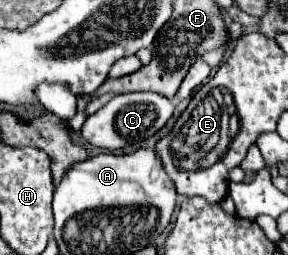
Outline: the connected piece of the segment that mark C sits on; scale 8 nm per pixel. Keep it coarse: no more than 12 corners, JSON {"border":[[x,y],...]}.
{"border":[[158,93],[116,95],[90,115],[82,139],[122,149],[174,113]]}

